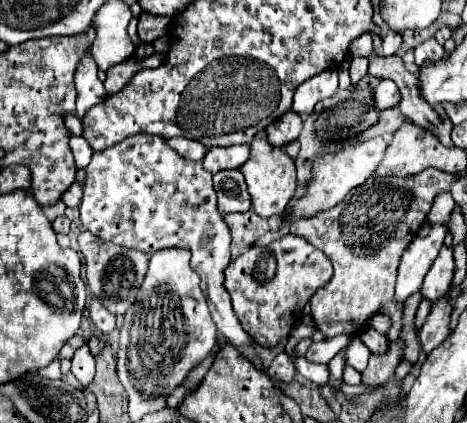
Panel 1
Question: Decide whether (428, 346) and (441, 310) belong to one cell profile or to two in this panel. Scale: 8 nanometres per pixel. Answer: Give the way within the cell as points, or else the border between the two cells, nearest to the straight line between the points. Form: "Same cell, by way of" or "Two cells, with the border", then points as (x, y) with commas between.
Same cell, by way of (442, 328)

